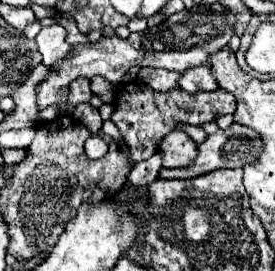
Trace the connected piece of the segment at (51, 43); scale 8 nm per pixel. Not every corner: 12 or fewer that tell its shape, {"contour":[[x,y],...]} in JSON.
{"contour":[[63,25],[43,27],[35,39],[43,63],[63,59],[71,45]]}

